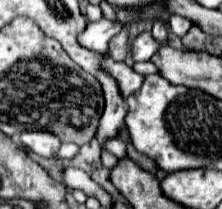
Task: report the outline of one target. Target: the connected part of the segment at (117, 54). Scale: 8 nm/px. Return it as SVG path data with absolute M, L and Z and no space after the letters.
M122 28L122 32L118 36L114 36L110 40L110 48L108 48L108 54L116 60L116 62L122 62L126 58L126 40L128 40L128 32Z

